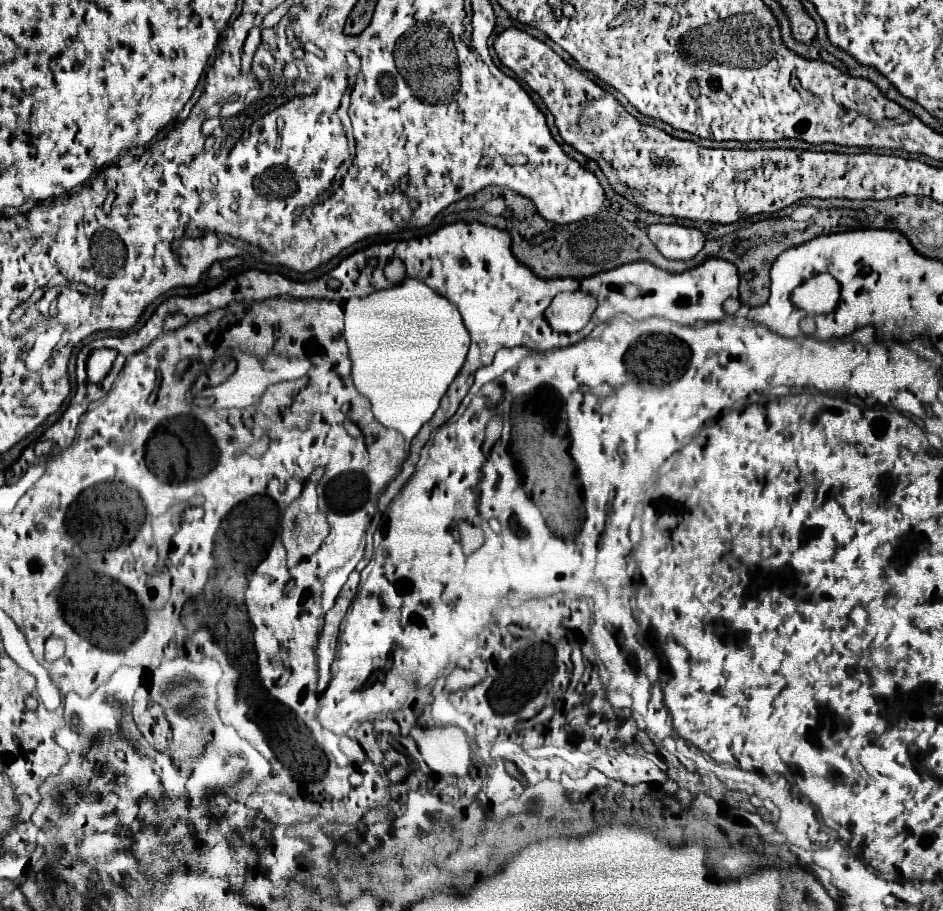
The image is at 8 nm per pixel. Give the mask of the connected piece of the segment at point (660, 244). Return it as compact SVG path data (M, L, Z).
M653 224L645 232L658 251L669 260L691 260L706 242L703 232L679 224Z

